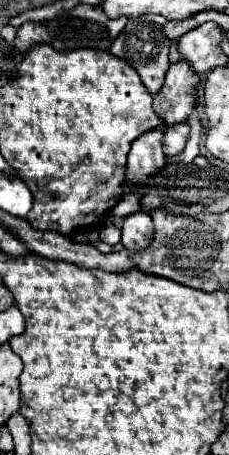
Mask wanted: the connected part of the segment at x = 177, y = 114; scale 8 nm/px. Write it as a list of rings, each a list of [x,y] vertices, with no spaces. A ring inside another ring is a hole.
[[[185,58],[169,66],[159,94],[153,96],[153,108],[157,116],[165,120],[165,126],[187,122],[201,84],[203,76],[197,74]]]

